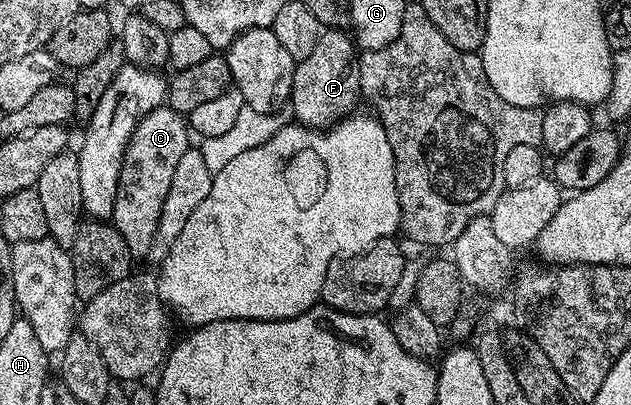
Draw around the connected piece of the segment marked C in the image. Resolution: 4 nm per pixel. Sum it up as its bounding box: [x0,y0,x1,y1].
[111,106,190,257]

